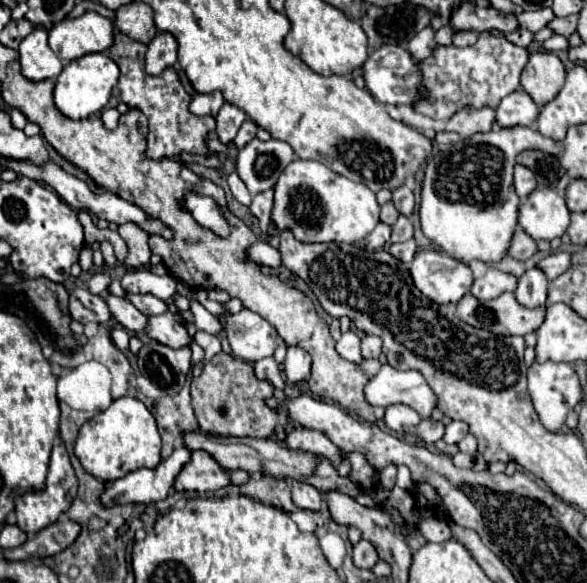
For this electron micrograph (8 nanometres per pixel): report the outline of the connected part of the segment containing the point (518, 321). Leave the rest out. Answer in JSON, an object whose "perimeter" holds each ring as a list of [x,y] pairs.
{"perimeter":[[[467,293],[457,303],[457,317],[463,323],[469,323],[469,325],[479,327],[479,329],[487,329],[487,331],[491,331],[495,335],[521,335],[521,337],[525,337],[527,333],[535,333],[543,325],[543,321],[545,321],[545,305],[535,307],[535,309],[523,307],[523,305],[517,303],[513,293],[503,293],[497,299],[481,303],[479,299],[473,299],[473,295]]]}

